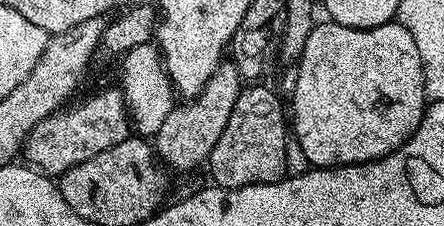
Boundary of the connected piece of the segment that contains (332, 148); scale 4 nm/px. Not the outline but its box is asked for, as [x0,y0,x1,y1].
[290,22,426,168]

